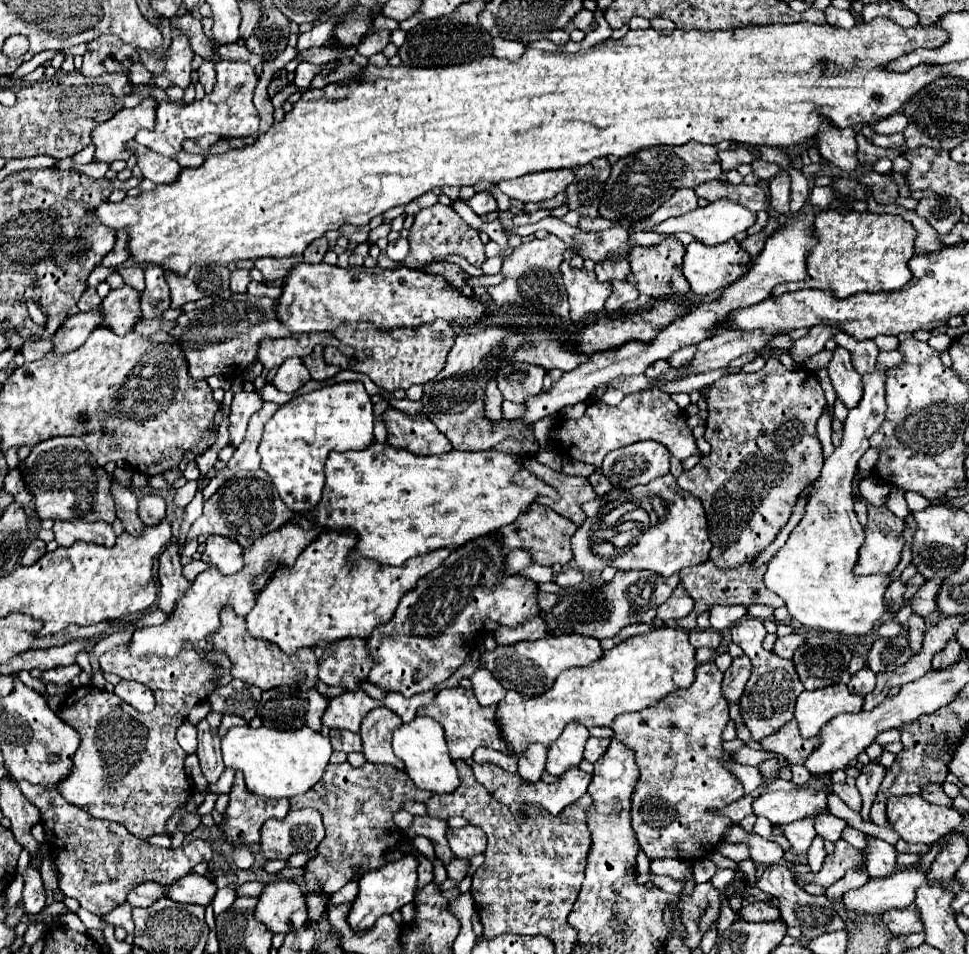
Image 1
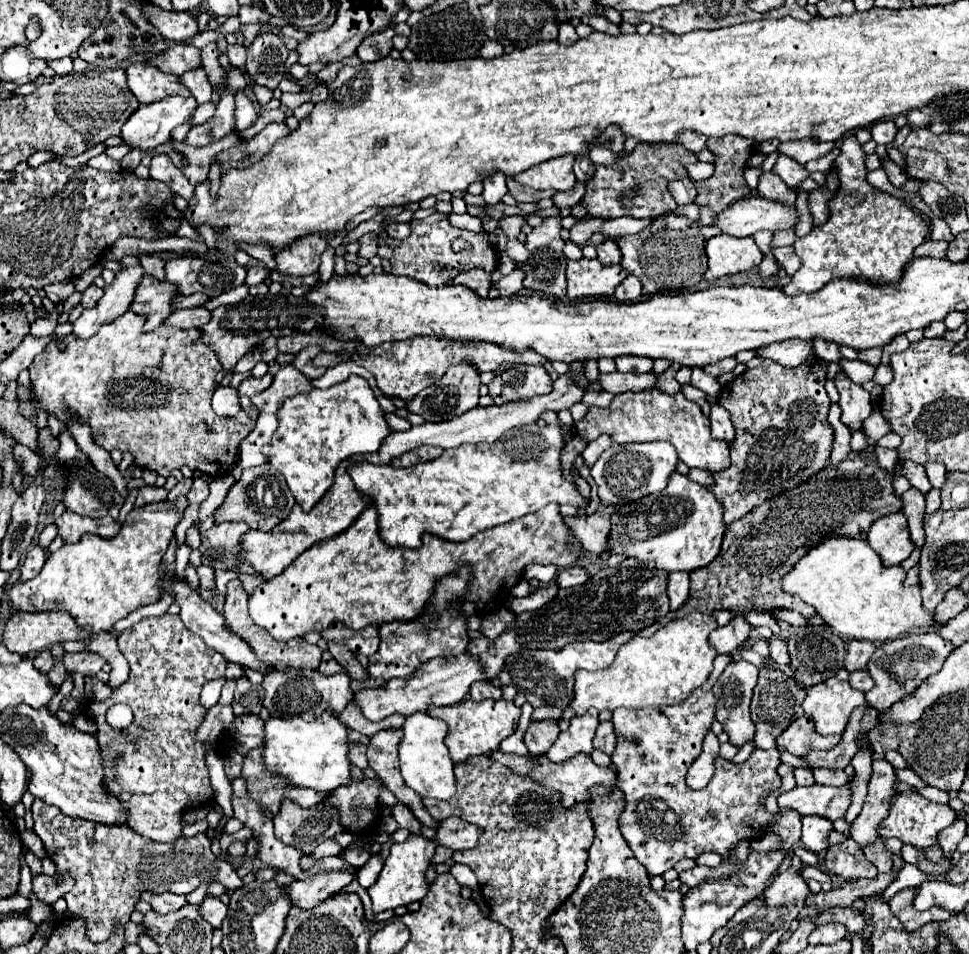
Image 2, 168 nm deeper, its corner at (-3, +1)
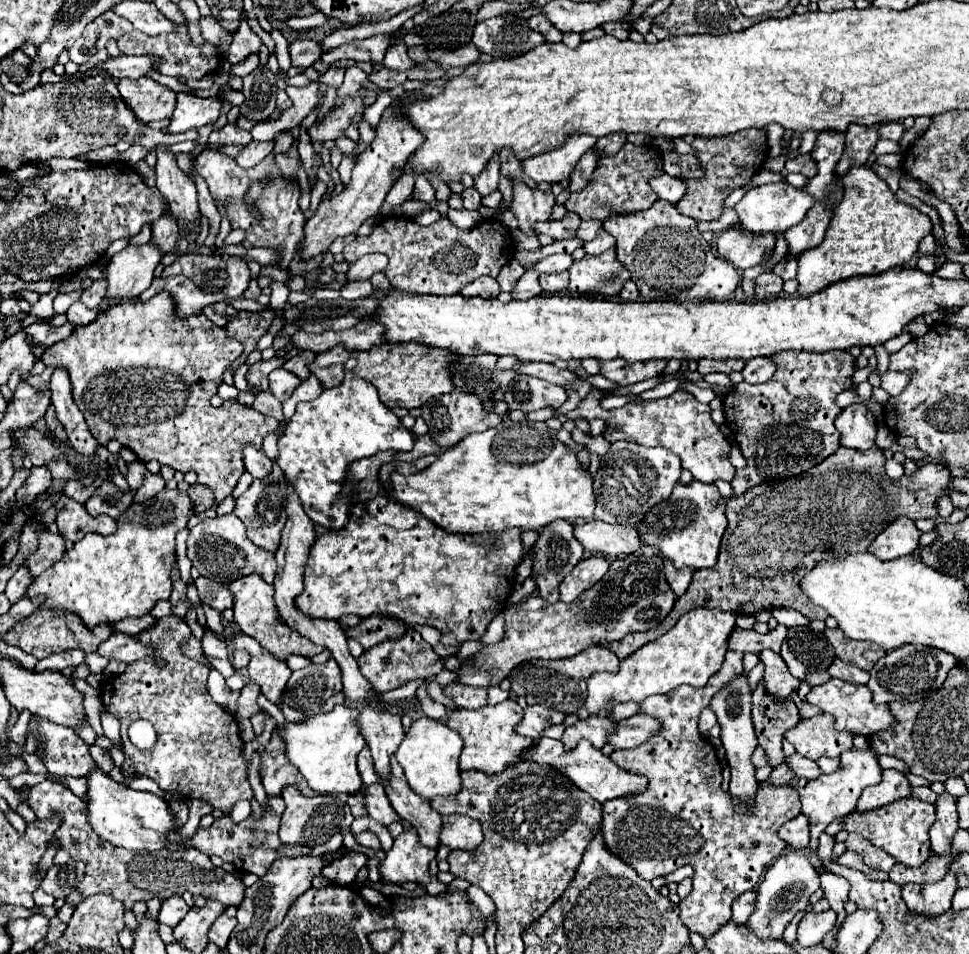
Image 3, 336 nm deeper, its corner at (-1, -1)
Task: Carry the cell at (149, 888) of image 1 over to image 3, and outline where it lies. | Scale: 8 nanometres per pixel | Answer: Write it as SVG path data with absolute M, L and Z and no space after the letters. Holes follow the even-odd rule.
M171 896L163 902L161 912L159 912L159 920L161 920L161 924L167 924L167 926L175 928L187 912L189 912L187 902L181 896Z

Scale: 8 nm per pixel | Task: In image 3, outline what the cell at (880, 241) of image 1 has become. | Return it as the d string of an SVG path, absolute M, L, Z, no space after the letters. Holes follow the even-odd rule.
M851 168L843 176L843 198L835 208L825 240L813 252L797 258L799 294L811 296L839 280L855 276L875 276L889 268L907 264L919 242L933 230L927 214L903 204L871 168Z

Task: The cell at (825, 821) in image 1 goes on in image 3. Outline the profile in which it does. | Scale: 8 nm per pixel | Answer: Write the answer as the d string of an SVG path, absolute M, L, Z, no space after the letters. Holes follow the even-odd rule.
M795 816L791 818L789 822L785 822L781 828L779 828L779 838L783 842L787 842L791 848L807 848L809 846L809 824L805 820L805 816Z

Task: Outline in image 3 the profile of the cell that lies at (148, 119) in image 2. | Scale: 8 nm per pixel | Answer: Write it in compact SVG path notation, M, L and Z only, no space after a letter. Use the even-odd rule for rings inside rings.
M189 92L177 94L177 108L173 112L169 130L171 132L185 132L191 128L201 128L205 124L213 124L221 116L223 98L199 98Z

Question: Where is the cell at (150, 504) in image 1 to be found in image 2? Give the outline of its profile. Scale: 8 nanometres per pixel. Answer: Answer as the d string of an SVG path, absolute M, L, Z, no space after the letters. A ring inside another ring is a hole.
M145 486L139 490L135 506L145 506L145 504L153 504L153 502L165 502L167 500L167 490L159 488L159 486Z

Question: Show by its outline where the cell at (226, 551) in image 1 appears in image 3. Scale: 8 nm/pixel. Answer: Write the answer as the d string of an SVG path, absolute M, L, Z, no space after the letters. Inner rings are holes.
M235 514L205 518L195 528L191 528L189 538L187 538L187 556L193 562L193 566L201 572L201 576L217 580L219 584L229 584L237 578L253 574L253 572L261 574L269 584L273 584L275 572L277 572L275 554L255 546L247 538L245 526L241 524L241 520L237 520Z

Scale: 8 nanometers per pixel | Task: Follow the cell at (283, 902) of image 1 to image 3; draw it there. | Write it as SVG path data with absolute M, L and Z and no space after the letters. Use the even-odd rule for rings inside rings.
M349 852L345 854L341 860L335 860L333 864L325 866L325 872L321 872L327 878L335 878L341 886L349 884L355 880L357 872L365 866L367 856L365 854L357 854L357 852Z

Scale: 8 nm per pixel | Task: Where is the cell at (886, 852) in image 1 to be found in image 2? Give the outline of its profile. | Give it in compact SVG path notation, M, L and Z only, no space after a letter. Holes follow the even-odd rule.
M873 760L869 794L865 798L861 814L855 818L849 832L851 838L863 848L881 840L881 836L877 834L877 828L889 814L889 804L891 804L891 798L895 796L895 788L893 788L895 780L897 776L893 772L893 766L887 760Z

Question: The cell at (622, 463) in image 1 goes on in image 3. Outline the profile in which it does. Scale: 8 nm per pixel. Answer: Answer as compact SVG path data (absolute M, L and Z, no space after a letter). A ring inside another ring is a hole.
M615 442L601 458L601 466L593 476L593 488L597 496L595 518L607 524L639 526L643 516L665 496L671 494L675 482L681 476L681 462L677 454L665 448L647 448L635 442Z

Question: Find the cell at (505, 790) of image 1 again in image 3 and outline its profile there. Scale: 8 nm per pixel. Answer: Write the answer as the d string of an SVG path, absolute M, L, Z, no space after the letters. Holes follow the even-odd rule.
M541 738L539 744L529 748L525 756L527 756L527 760L535 760L539 764L549 764L549 766L565 772L565 776L569 776L573 780L573 784L577 784L577 788L581 788L583 792L587 792L591 798L595 798L601 804L607 800L613 800L613 798L641 794L649 784L649 780L643 774L635 774L635 772L619 768L609 756L605 756L601 750L597 750L589 740L581 740L573 750L565 750L561 740Z

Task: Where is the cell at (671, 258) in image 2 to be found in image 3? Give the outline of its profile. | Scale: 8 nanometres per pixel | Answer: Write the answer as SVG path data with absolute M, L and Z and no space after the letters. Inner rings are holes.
M657 200L651 208L633 214L613 214L603 222L603 228L617 240L617 258L629 268L631 280L637 284L643 300L727 300L739 284L739 272L711 252L709 242L697 230L697 222L681 216L675 204Z

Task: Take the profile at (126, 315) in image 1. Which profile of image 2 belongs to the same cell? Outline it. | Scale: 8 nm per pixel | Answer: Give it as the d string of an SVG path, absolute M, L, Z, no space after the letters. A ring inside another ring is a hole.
M145 274L135 290L135 298L129 310L143 316L145 318L143 330L151 332L157 326L161 326L161 322L173 312L169 306L173 296L177 296L175 286L171 286L169 282L159 282Z

